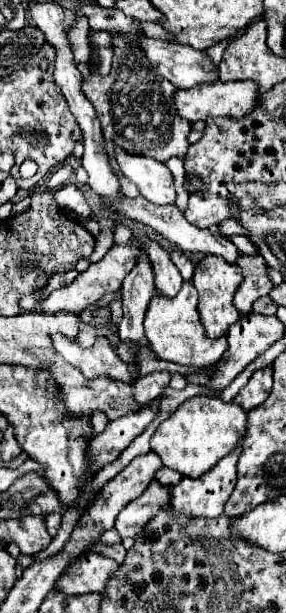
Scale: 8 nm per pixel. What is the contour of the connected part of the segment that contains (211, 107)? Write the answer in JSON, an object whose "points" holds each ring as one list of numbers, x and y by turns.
{"points":[[202,82,188,90,176,90,172,100,176,106,176,114,188,122,206,120,208,116,236,116,242,118,242,114,248,114,256,104,256,84,254,82]]}

